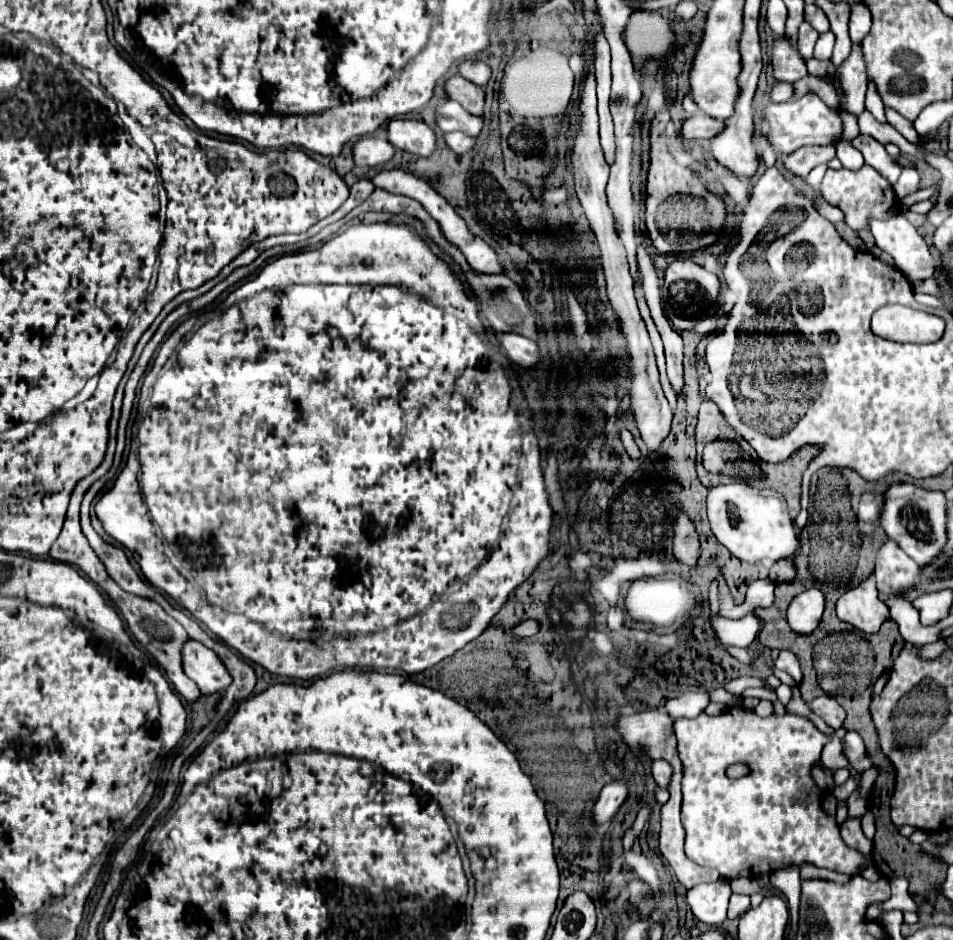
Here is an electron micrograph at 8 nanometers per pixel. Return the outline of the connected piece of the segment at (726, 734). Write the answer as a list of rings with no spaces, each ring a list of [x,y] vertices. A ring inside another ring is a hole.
[[[740,705],[740,707],[732,707],[728,711],[724,711],[718,717],[708,717],[706,713],[700,713],[696,719],[676,719],[674,721],[674,731],[678,737],[678,751],[680,751],[680,759],[684,763],[684,779],[682,779],[682,793],[684,793],[684,803],[682,803],[682,823],[686,827],[686,855],[702,865],[702,867],[710,867],[716,869],[722,879],[738,879],[738,877],[758,877],[762,873],[774,873],[782,867],[790,867],[790,865],[800,865],[800,863],[810,863],[816,867],[824,867],[824,869],[832,869],[832,871],[840,871],[840,873],[850,873],[850,875],[858,875],[860,867],[870,861],[870,857],[864,857],[858,851],[850,849],[844,845],[840,831],[838,831],[838,823],[834,819],[834,815],[828,815],[822,809],[822,799],[824,799],[824,791],[816,785],[816,781],[812,779],[812,767],[820,763],[820,753],[824,749],[824,745],[832,739],[830,735],[824,735],[816,729],[816,725],[802,715],[796,713],[784,713],[780,715],[770,715],[770,717],[758,717],[752,709]],[[734,763],[744,763],[750,773],[740,777],[740,779],[730,779],[726,775],[726,769]]]

